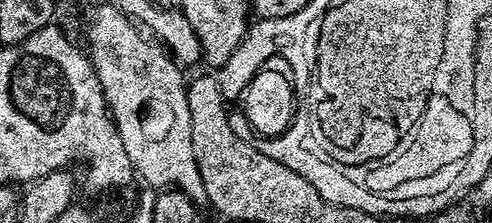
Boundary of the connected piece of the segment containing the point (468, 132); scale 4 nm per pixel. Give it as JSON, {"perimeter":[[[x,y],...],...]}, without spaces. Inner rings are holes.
{"perimeter":[[[432,94],[427,100],[418,126],[409,139],[413,142],[413,152],[409,150],[409,158],[407,154],[396,154],[386,169],[381,171],[374,169],[372,177],[365,178],[363,181],[368,188],[388,192],[402,183],[409,180],[418,181],[420,178],[435,183],[445,174],[449,174],[449,170],[458,167],[460,162],[465,162],[465,158],[469,158],[469,150],[473,150],[475,141],[475,125],[469,117],[461,114],[456,101],[451,101],[447,96]],[[393,162],[399,162],[399,168]]]}

